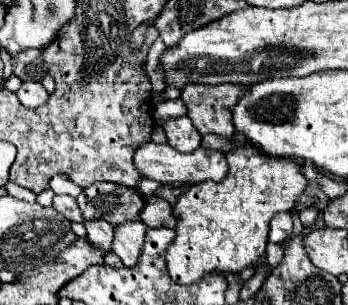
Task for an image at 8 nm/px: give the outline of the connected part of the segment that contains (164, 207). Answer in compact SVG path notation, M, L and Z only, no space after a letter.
M148 197L142 211L142 221L148 227L170 227L176 229L176 219L172 215L172 205L160 197Z

